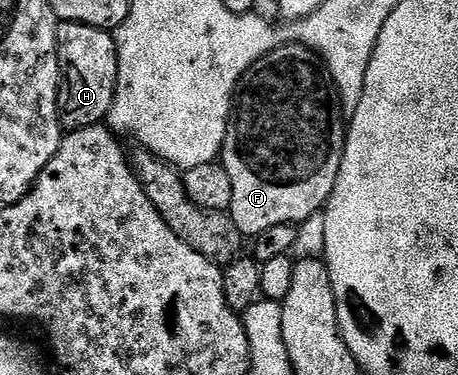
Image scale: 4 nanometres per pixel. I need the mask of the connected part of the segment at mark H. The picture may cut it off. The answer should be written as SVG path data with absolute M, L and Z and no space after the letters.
M59 22L59 121L64 131L100 125L110 115L117 92L119 60L114 33L80 22Z

